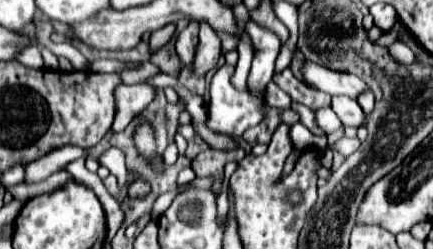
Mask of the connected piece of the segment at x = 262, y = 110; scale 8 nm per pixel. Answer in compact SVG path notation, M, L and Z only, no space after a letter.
M221 67L209 85L209 93L211 93L211 101L209 101L209 119L207 125L211 131L215 133L223 133L223 135L243 135L249 127L255 127L257 123L261 123L261 119L265 117L265 113L269 111L269 105L263 99L263 93L251 93L251 91L237 91L231 85L231 75L233 75L233 67Z

